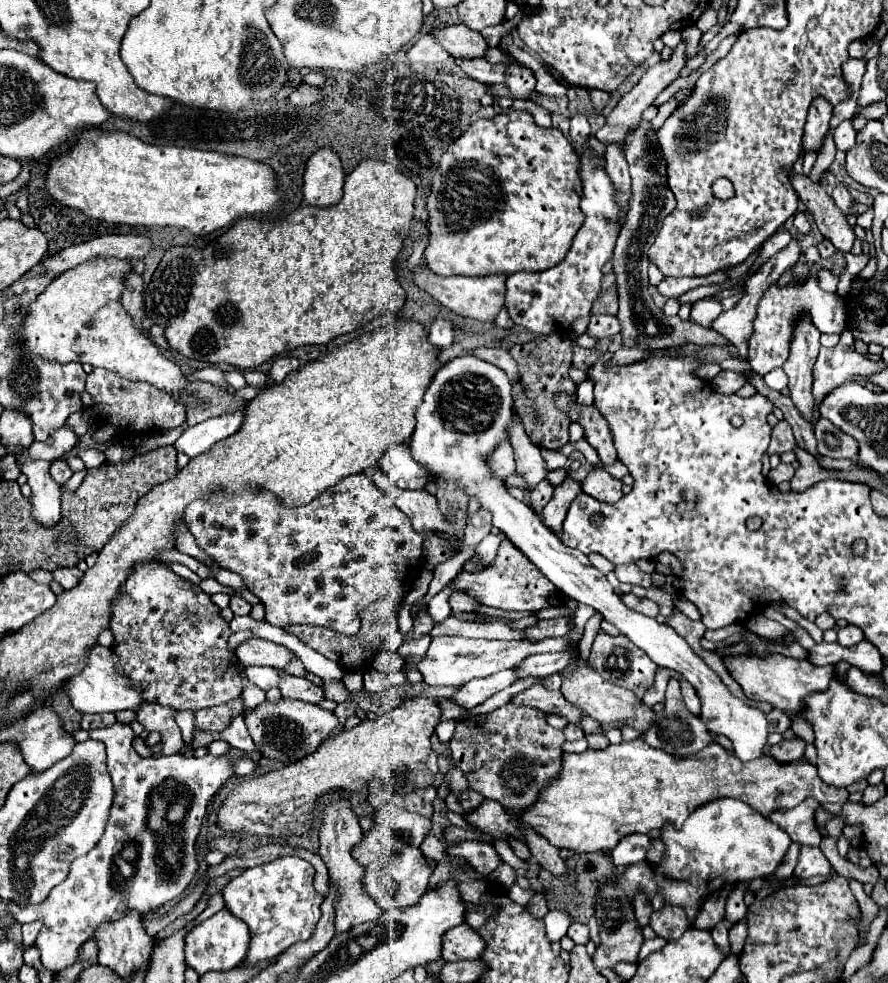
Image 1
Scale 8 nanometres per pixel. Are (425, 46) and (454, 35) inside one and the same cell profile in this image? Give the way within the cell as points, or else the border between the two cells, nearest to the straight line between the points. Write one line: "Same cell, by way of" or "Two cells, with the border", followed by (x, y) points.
Two cells, with the border (430, 34), (449, 52), (451, 58)

